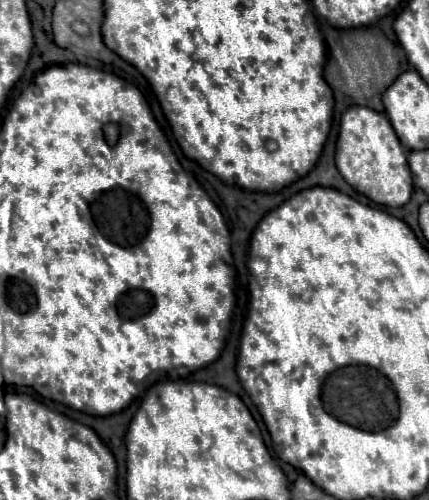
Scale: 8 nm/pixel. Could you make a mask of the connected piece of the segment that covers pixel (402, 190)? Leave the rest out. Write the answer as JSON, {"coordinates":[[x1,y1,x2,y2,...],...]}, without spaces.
{"coordinates":[[359,105,349,107,341,117,335,163,353,189,379,205,403,207,413,193,413,175,407,167,407,151,399,143,385,113]]}

